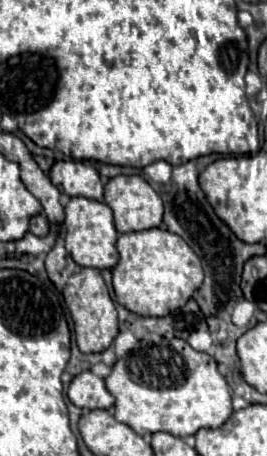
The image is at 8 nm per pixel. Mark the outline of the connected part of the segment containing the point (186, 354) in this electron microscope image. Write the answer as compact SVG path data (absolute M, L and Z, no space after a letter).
M161 338L157 344L141 340L135 350L115 362L111 374L105 378L105 384L115 396L117 422L131 426L139 436L147 432L169 432L173 436L185 438L201 428L219 428L233 414L229 384L219 374L217 362L209 354L193 350L185 340L179 338Z

